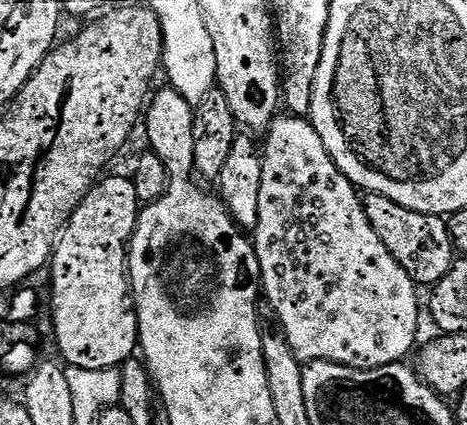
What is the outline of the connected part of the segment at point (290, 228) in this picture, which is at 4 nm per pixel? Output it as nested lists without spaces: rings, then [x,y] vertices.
[[[282,115],[275,120],[274,124],[270,126],[268,130],[268,136],[270,138],[266,141],[266,147],[264,145],[264,156],[262,157],[263,165],[263,182],[260,186],[260,207],[259,207],[259,221],[258,226],[252,230],[252,240],[254,242],[254,250],[256,255],[260,259],[260,271],[262,272],[262,293],[264,294],[265,300],[266,297],[270,300],[270,305],[272,308],[278,312],[278,321],[277,324],[280,326],[283,333],[285,333],[288,343],[292,347],[292,351],[298,360],[305,363],[307,361],[331,361],[337,365],[351,365],[357,369],[375,369],[376,367],[384,367],[385,365],[397,365],[399,363],[405,362],[407,359],[406,356],[413,354],[416,349],[416,344],[414,345],[414,340],[418,337],[418,293],[419,290],[416,288],[416,282],[413,281],[408,274],[404,271],[404,267],[401,265],[392,254],[388,251],[388,247],[380,239],[380,235],[372,227],[370,222],[370,215],[367,209],[367,206],[362,206],[362,201],[360,198],[359,190],[355,189],[354,184],[343,175],[340,170],[336,167],[336,163],[332,159],[332,155],[328,155],[328,151],[324,147],[324,139],[320,139],[318,132],[314,130],[313,124],[306,117],[295,117],[293,115]]]

